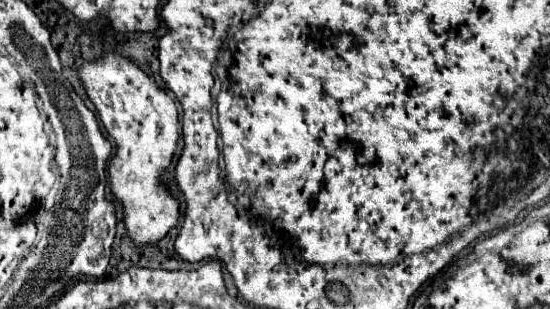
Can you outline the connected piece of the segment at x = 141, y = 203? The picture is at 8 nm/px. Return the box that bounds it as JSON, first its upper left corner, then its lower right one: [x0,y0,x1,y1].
[79,51,179,245]

